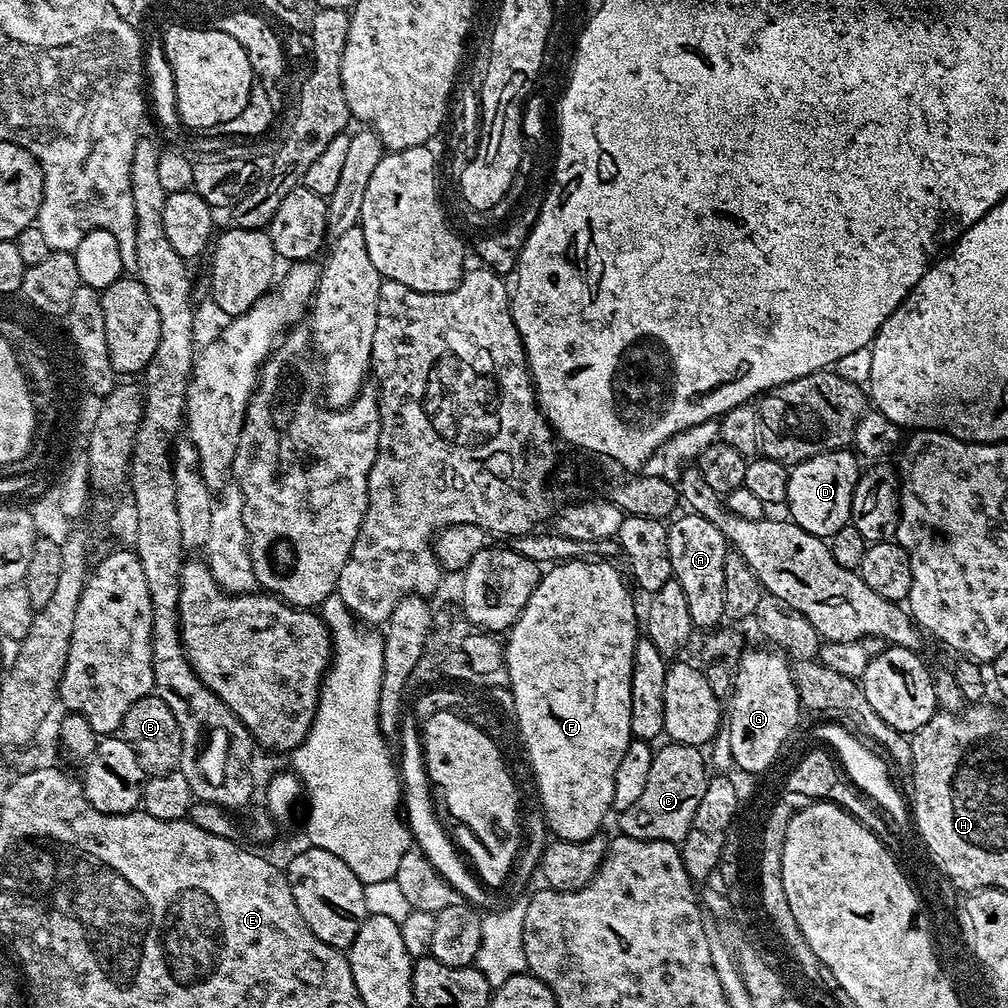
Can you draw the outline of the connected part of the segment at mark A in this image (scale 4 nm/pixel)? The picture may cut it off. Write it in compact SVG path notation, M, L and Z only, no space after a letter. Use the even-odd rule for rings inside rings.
M691 510L685 513L685 516L677 515L668 524L666 550L670 550L672 579L676 580L678 586L682 586L683 592L686 593L686 603L690 605L693 629L712 630L725 619L723 577L726 554L730 551L730 545L722 530L714 526L714 522L702 518Z

